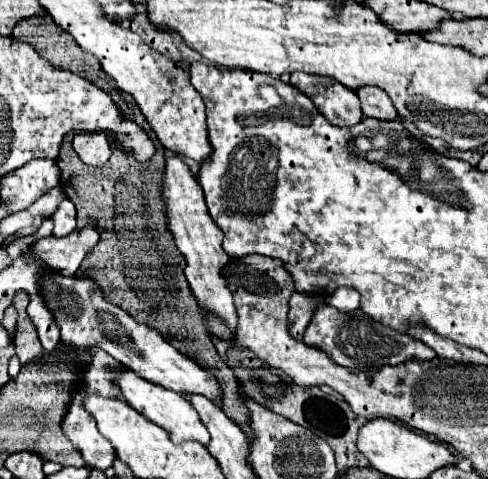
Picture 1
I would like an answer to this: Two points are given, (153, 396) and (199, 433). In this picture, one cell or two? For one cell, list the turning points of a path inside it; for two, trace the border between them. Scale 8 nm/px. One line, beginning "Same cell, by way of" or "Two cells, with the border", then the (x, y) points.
Same cell, by way of (188, 429)

